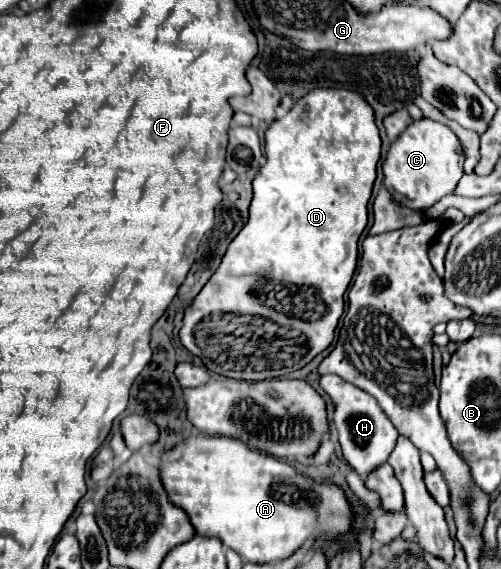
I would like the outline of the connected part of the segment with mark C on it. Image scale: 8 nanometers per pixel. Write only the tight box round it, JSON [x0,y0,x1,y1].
[382,118,464,212]

